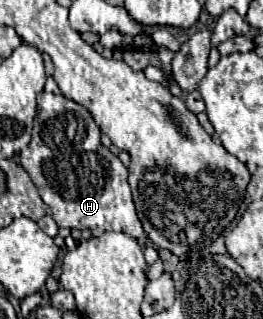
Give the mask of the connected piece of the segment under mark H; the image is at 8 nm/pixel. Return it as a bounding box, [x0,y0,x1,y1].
[20,92,144,238]

